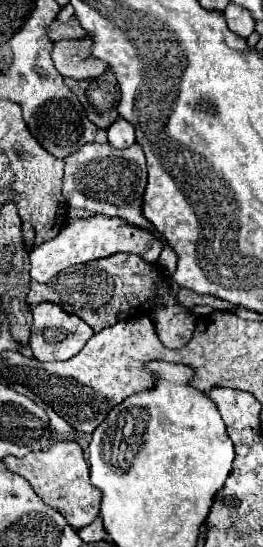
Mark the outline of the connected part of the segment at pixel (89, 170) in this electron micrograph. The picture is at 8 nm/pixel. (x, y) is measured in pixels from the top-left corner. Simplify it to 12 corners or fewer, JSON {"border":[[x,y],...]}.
{"border":[[89,143],[65,157],[69,207],[123,217],[141,215],[141,145]]}

